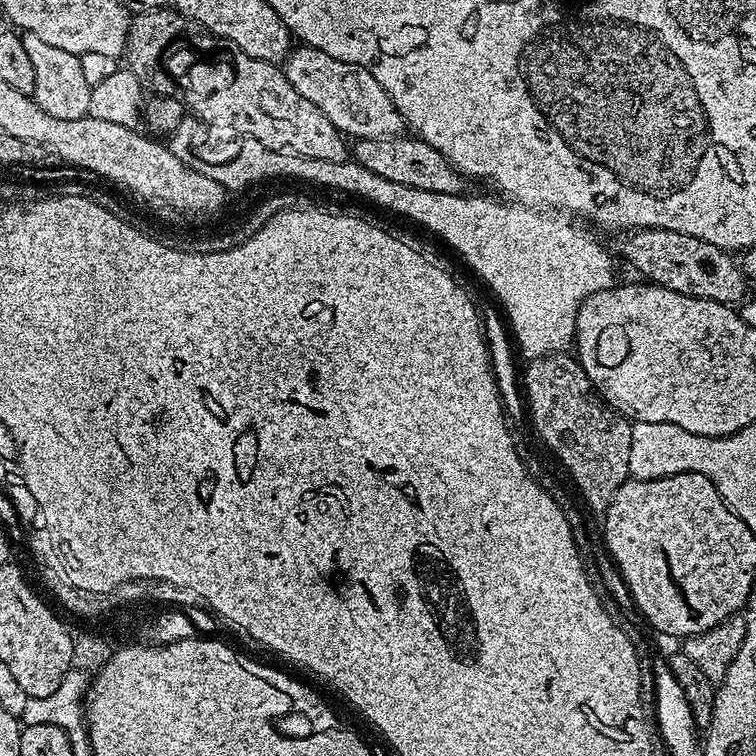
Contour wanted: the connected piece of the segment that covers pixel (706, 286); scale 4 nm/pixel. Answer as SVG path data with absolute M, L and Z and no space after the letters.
M637 228L624 240L624 256L641 272L645 281L703 300L736 306L745 299L746 277L739 263L727 251L702 238L678 234L665 228Z

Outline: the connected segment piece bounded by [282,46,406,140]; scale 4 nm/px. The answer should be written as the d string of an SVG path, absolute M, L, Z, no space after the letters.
M307 46L289 51L288 59L283 61L282 67L290 86L294 86L298 94L308 96L345 137L356 140L390 140L405 135L403 114L394 106L390 94L382 90L371 68L360 68L357 64L330 58L330 54L322 54L322 50Z

